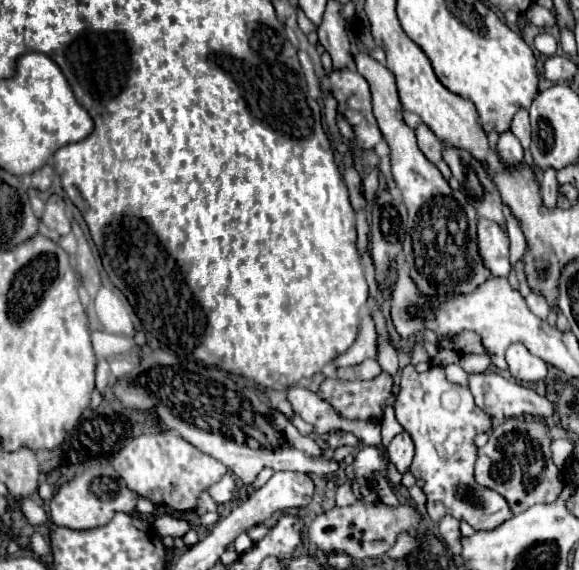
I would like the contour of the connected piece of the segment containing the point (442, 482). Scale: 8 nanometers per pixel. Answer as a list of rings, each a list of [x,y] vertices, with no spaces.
[[[412,364],[402,370],[400,392],[394,402],[396,420],[412,436],[416,444],[416,456],[410,472],[416,480],[422,480],[424,494],[428,498],[428,514],[438,522],[444,514],[452,514],[458,520],[466,520],[474,530],[492,530],[512,516],[506,500],[488,488],[474,482],[476,446],[474,436],[490,430],[490,416],[476,408],[468,388],[450,384],[442,366],[430,366],[418,374]]]

